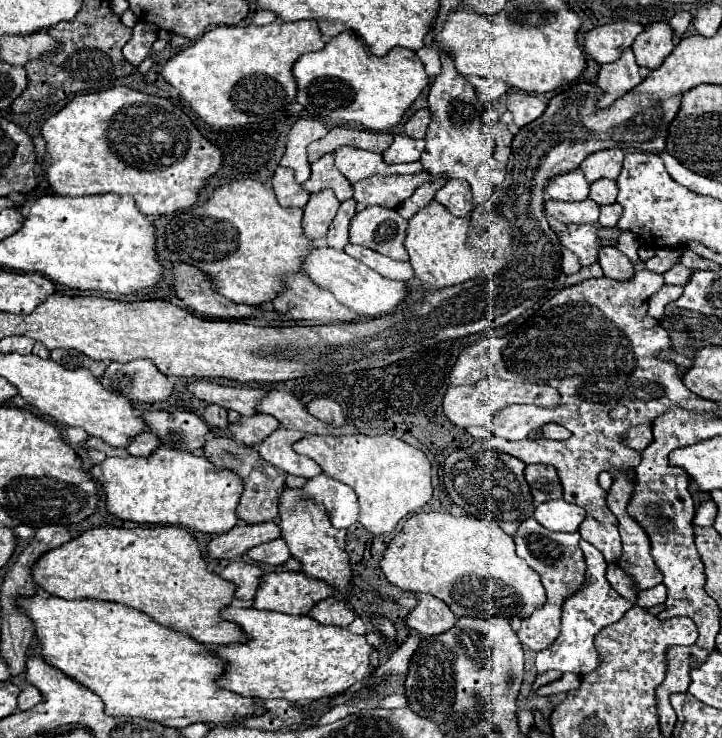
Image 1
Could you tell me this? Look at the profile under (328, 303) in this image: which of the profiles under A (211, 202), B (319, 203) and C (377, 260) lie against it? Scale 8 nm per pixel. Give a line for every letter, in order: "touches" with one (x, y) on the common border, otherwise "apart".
A: touches (284, 284)
B: apart
C: apart

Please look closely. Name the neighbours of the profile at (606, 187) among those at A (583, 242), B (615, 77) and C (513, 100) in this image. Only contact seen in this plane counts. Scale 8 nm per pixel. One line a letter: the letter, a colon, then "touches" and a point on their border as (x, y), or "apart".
A: apart
B: apart
C: apart

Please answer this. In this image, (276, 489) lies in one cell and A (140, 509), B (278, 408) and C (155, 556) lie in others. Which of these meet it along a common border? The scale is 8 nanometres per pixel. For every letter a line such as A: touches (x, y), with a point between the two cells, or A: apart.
A: touches (231, 472)
B: apart
C: apart

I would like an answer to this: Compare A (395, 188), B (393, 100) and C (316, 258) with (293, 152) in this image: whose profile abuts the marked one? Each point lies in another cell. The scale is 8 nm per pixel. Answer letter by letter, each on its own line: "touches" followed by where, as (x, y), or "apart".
A: apart
B: touches (313, 116)
C: apart

